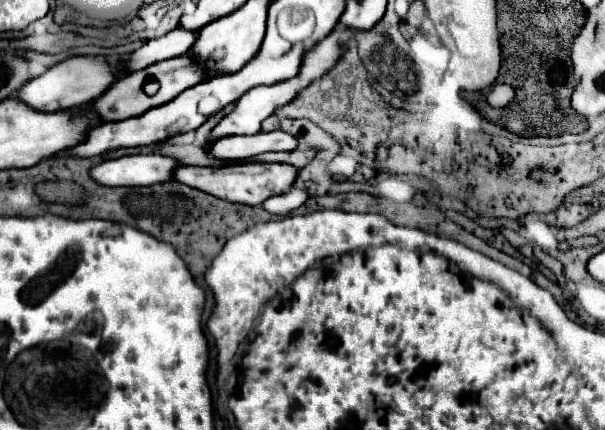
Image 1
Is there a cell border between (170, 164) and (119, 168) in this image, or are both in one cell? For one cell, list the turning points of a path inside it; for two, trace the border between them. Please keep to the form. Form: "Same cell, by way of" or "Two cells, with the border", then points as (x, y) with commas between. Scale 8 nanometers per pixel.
Same cell, by way of (144, 163)

